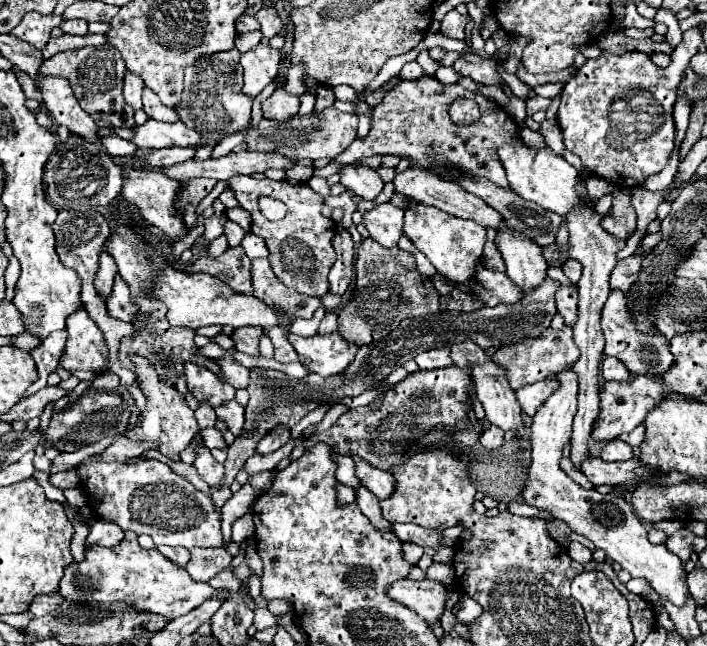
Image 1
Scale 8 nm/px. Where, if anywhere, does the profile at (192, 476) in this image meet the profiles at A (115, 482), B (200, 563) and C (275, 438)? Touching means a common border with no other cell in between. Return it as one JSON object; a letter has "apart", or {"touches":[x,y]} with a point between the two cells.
{"A":{"touches":[180,475]},"B":"apart","C":"apart"}

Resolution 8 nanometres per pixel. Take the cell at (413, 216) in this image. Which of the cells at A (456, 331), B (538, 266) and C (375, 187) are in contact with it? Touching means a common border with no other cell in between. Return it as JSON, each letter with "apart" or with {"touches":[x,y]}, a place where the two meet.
{"A":{"touches":[505,303]},"B":{"touches":[514,282]},"C":"apart"}

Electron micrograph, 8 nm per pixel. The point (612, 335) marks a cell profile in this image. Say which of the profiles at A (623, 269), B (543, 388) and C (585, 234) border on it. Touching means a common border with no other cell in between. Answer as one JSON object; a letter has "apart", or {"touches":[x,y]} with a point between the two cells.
{"A":{"touches":[622,293]},"B":"apart","C":{"touches":[600,323]}}

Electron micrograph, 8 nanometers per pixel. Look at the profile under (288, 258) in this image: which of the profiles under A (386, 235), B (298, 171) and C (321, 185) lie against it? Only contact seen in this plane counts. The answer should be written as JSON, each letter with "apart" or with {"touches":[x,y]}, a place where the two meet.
{"A":"apart","B":{"touches":[295,183]},"C":{"touches":[314,190]}}

